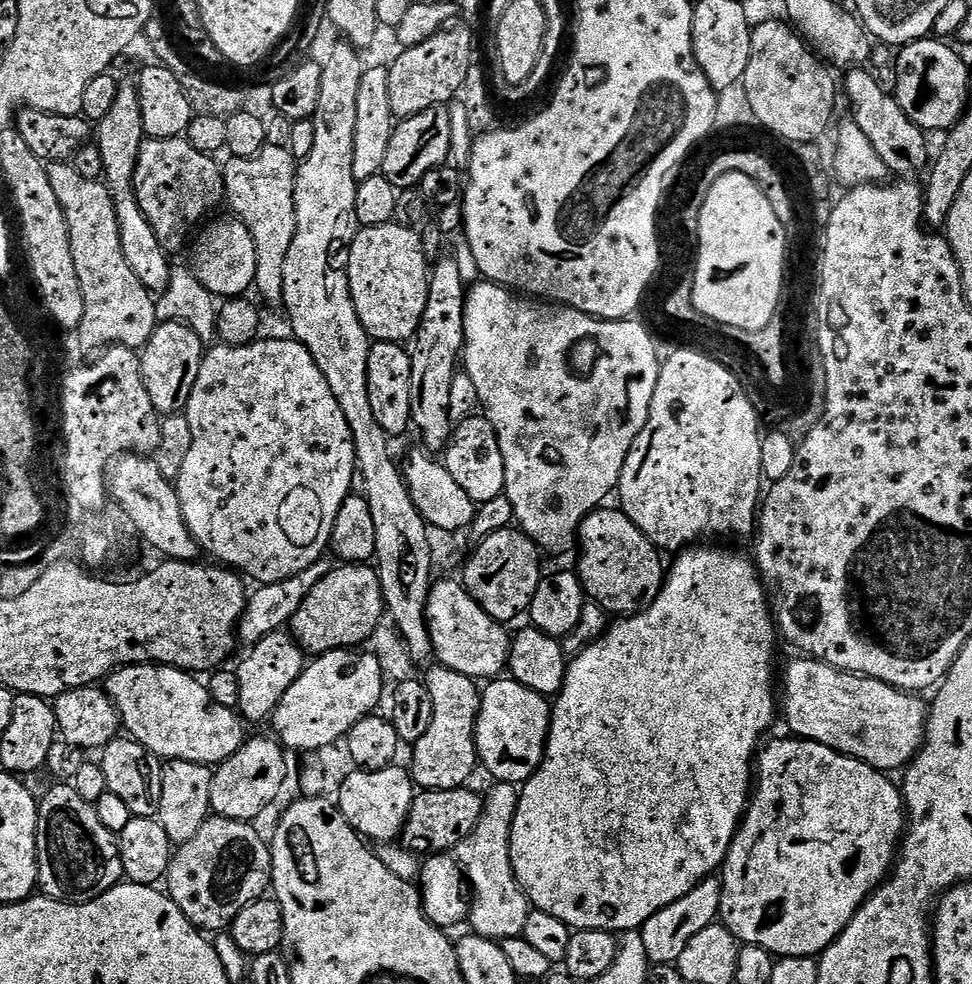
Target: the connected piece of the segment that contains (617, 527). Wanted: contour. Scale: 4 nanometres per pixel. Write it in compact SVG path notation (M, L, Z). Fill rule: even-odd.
M601 506L581 522L578 533L580 568L578 575L589 601L597 600L608 612L635 614L658 598L664 585L666 564L660 561L661 549L630 522L619 507Z

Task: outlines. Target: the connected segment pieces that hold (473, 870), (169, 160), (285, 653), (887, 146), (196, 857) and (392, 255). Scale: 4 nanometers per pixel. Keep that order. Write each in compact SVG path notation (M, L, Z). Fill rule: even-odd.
M497 783L495 787L492 793L487 793L478 826L474 826L470 835L457 846L454 856L470 885L471 895L476 895L476 901L473 899L470 904L471 931L488 940L505 942L504 940L512 940L515 936L516 939L523 937L530 901L516 881L516 871L510 858L512 823L518 810L520 788L515 784L502 783Z
M187 138L145 139L136 167L136 197L165 252L182 251L192 227L211 208L225 203L224 173L216 162L194 150Z
M288 630L271 632L257 644L251 645L249 652L252 653L241 662L240 668L235 669L235 674L240 686L238 712L249 725L252 725L260 724L263 720L265 723L276 711L286 690L290 690L290 686L294 686L296 679L303 674L306 667L306 653Z
M864 66L853 67L847 73L849 76L842 80L843 95L844 92L848 95L848 104L852 107L850 120L866 134L867 141L874 146L879 158L882 158L882 162L888 167L889 173L900 178L911 177L911 172L923 173L930 164L929 137L923 128L918 127L905 114L902 106L898 106L895 95L889 89L887 92L866 69L868 68Z
M212 814L190 842L175 849L166 877L166 892L197 928L209 933L223 928L225 931L243 908L269 891L272 850L269 841L252 827L248 822Z
M390 223L373 228L361 228L348 248L348 281L354 298L354 310L373 341L395 340L408 342L413 339L426 310L426 294L430 262L423 254L423 242L417 229L404 224Z

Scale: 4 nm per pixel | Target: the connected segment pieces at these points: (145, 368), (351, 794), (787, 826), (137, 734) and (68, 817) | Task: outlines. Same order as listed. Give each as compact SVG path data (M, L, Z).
M175 322L161 323L144 345L139 353L140 373L150 394L150 402L154 402L161 417L174 416L187 409L205 351L206 345L198 338L194 329Z
M393 766L365 772L352 770L340 788L338 807L350 826L369 841L395 841L404 831L404 823L408 821L412 799L418 795L418 789L412 783L407 767Z
M772 740L759 749L754 760L754 791L748 802L748 810L740 822L736 837L724 859L721 879L721 906L719 919L739 940L741 945L753 944L772 953L773 957L782 956L815 956L819 957L846 930L846 926L854 918L869 896L888 879L897 859L906 831L906 805L896 784L885 773L872 768L866 762L855 760L853 756L842 754L816 740Z
M130 664L126 668L116 669L107 677L106 691L120 712L127 735L137 740L142 747L149 748L154 755L165 761L185 760L195 764L219 766L243 746L246 724L233 709L214 702L207 687L196 680L199 679L193 673L167 664Z
M71 783L60 784L45 794L39 801L40 827L36 830L36 861L40 871L38 888L50 900L63 900L70 904L85 904L87 900L98 899L108 891L108 860L96 845L96 832L101 831L96 805L86 802Z

